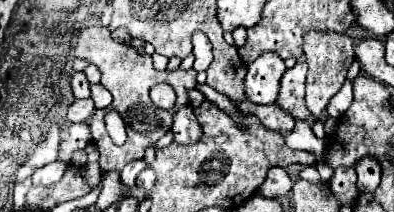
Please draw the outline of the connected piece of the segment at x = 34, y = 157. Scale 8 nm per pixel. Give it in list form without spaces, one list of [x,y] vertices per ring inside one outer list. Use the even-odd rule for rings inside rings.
[[[51,126],[49,132],[45,134],[45,140],[39,144],[39,148],[31,154],[31,158],[21,166],[17,182],[23,182],[25,178],[29,178],[37,168],[55,162],[57,160],[57,150],[59,150],[59,126]]]

